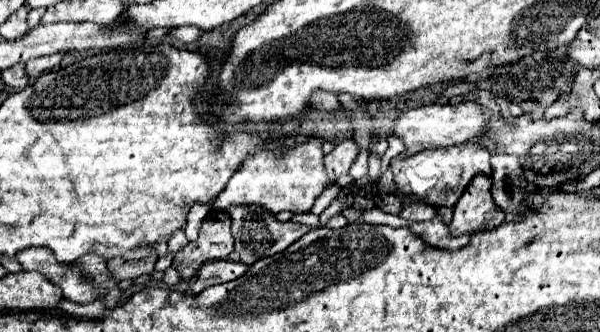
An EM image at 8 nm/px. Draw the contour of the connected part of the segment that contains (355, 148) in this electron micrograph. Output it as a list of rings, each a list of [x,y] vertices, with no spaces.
[[[354,139],[340,141],[334,147],[334,151],[324,157],[324,165],[326,165],[330,181],[336,181],[340,175],[346,175],[352,163],[356,161],[358,153],[360,153],[360,145]]]

